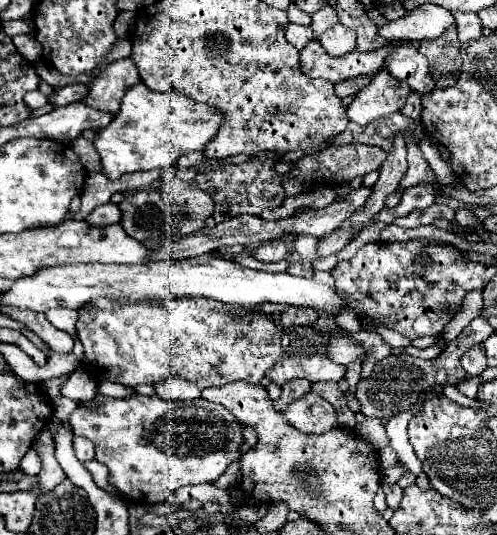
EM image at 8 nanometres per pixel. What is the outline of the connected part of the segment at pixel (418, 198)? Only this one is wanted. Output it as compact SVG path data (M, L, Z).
M421 182L421 184L417 184L417 186L409 188L409 190L405 190L403 196L401 196L401 202L399 202L395 208L391 208L391 210L389 210L389 208L383 208L383 210L377 214L375 222L391 224L395 218L407 216L407 214L413 212L413 210L425 210L425 208L429 208L429 206L435 202L435 196L437 196L435 186L429 184L429 182Z

